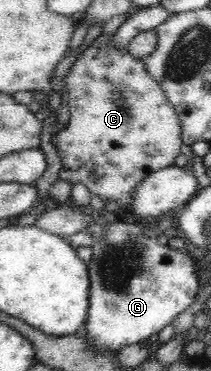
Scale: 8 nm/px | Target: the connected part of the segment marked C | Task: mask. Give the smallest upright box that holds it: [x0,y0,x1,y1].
[51,36,183,206]

